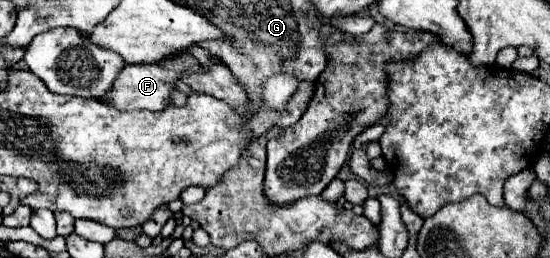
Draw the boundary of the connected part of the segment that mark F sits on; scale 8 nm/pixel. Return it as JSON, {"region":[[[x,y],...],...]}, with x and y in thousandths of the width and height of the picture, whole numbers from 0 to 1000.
{"region":[[[324,213],[305,236],[295,236],[287,252],[233,252],[222,267],[222,291],[211,306],[196,384],[189,399],[215,415],[218,430],[236,430],[236,422],[273,422],[273,430],[295,430],[298,415],[309,407],[313,384],[313,345],[320,337],[316,322],[331,298],[331,283],[345,275],[364,275],[360,236],[349,213]]]}

